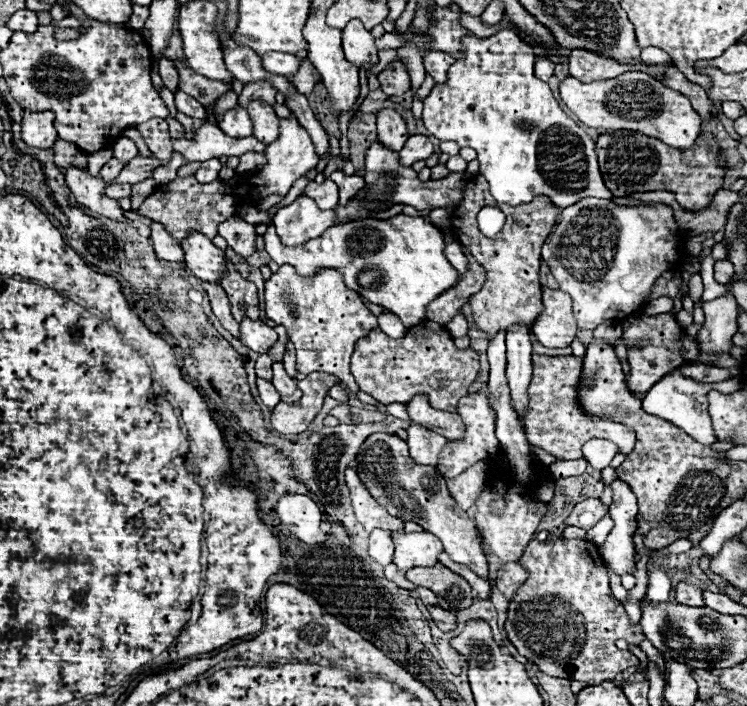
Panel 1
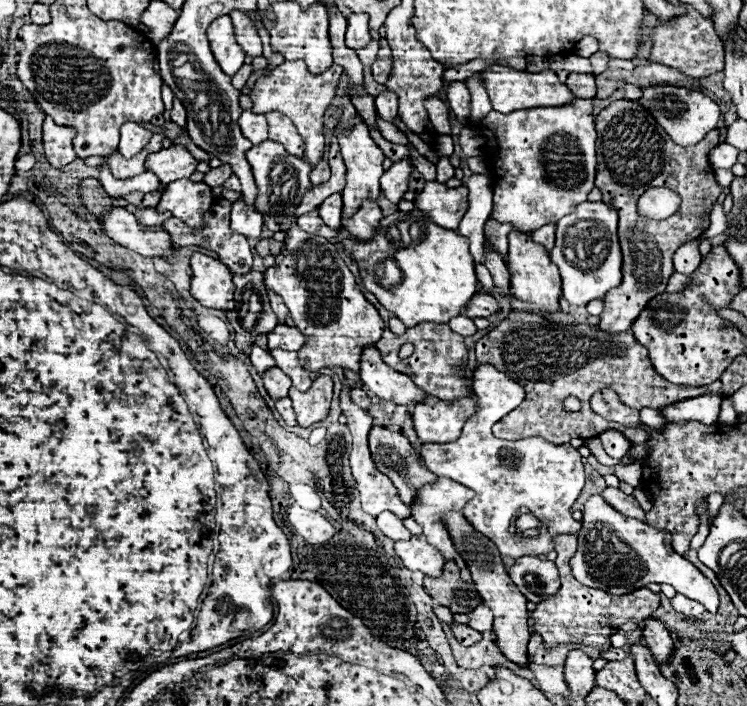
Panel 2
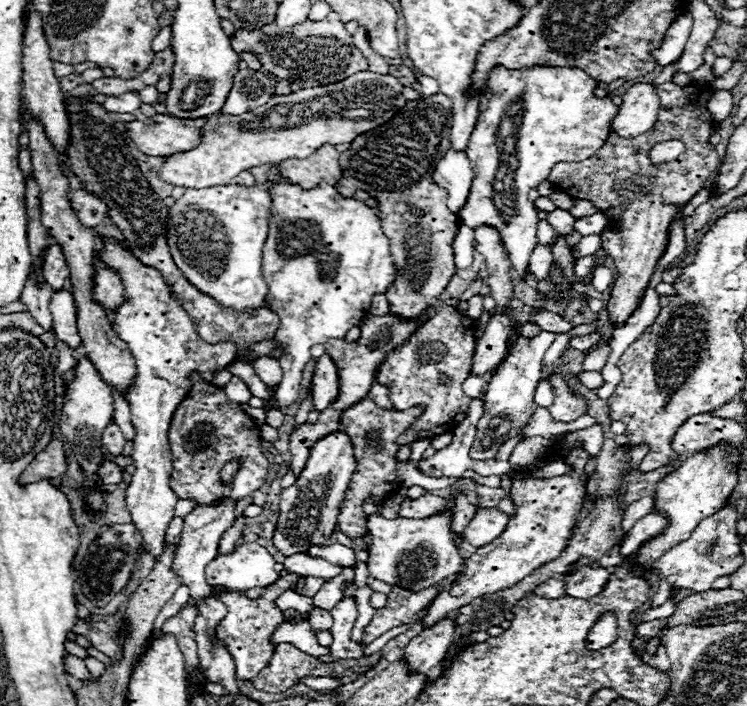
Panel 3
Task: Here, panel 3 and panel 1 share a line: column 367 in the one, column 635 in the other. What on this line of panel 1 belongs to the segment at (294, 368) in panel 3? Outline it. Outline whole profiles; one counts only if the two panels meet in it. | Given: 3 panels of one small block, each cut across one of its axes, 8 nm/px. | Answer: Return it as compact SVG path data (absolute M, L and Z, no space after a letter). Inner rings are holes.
M578 200L570 208L564 208L556 220L552 234L542 246L542 260L560 284L560 290L568 292L574 302L578 326L582 330L594 330L606 320L626 320L642 306L644 298L652 292L656 280L670 270L680 266L680 242L686 240L674 220L674 212L666 204L644 204L644 206L618 206L612 200Z

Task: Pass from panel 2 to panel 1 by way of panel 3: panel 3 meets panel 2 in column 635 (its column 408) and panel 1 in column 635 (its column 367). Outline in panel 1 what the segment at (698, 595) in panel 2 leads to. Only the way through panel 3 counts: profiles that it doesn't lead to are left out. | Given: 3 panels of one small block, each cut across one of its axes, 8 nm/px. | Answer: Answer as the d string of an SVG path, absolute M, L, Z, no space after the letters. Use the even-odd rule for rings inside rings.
M612 480L609 484L612 489L612 504L610 504L610 516L614 520L614 528L608 534L606 542L600 546L602 560L612 566L612 570L622 576L630 574L636 560L634 560L634 544L632 536L636 530L636 498L628 484L622 480Z

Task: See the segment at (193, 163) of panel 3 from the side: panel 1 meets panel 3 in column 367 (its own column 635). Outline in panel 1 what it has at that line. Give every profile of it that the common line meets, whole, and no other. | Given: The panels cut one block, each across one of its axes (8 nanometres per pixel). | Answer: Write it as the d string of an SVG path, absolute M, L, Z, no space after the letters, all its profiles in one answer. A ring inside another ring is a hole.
M624 72L622 76L590 84L568 76L560 84L560 98L580 118L584 126L596 128L602 134L616 130L632 130L642 132L650 138L658 138L672 148L686 150L696 142L698 134L702 132L700 116L690 106L690 100L684 94L666 88L662 82L644 72ZM610 96L614 98L614 102L610 100Z

